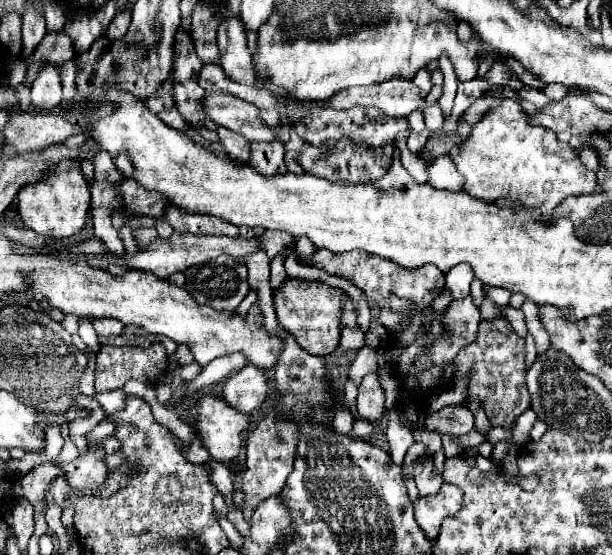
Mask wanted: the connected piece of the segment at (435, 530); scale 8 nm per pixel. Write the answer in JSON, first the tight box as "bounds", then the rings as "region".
{"bounds":[413,483,463,539],"region":[[[443,483],[437,495],[419,497],[413,503],[415,519],[429,539],[437,539],[443,519],[455,515],[461,509],[461,505],[463,505],[461,489],[455,485]]]}

